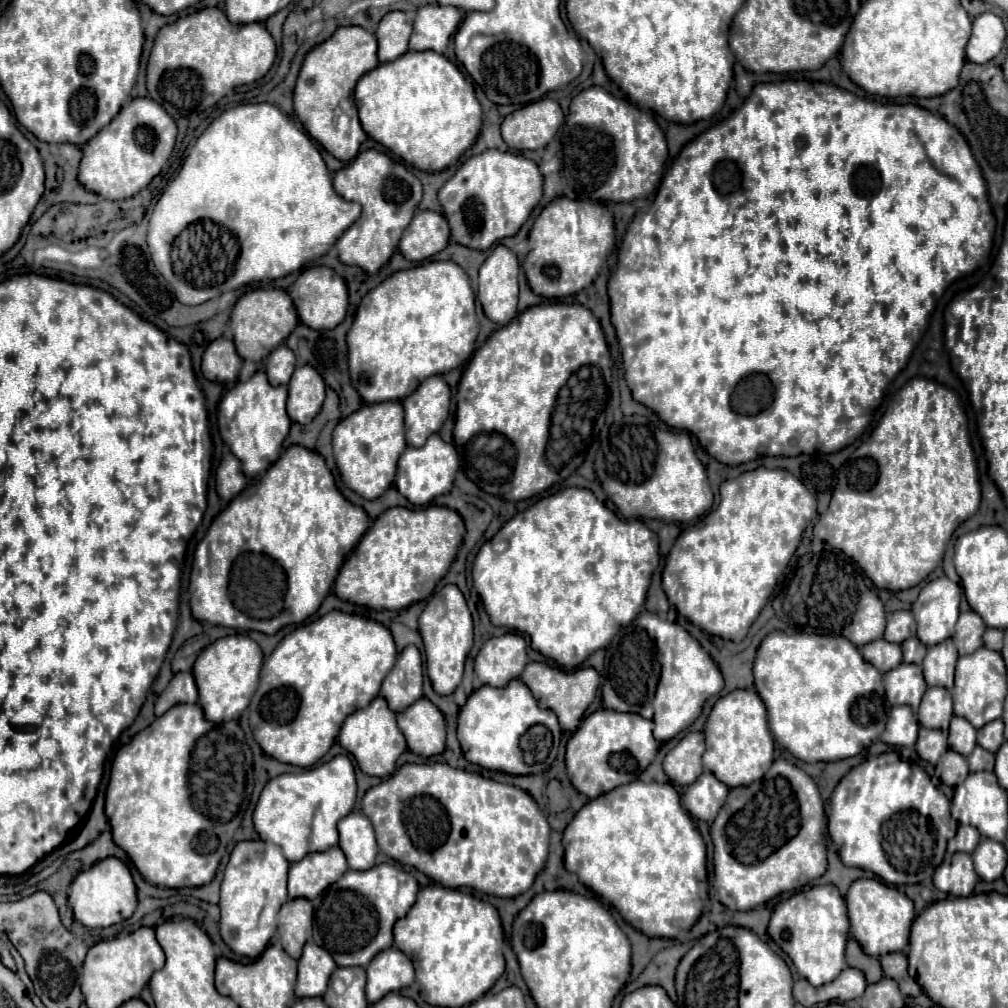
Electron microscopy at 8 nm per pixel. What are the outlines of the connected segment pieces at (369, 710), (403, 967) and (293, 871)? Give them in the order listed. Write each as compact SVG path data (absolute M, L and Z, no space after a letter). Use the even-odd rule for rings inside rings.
M376 696L366 708L350 714L344 720L338 742L356 758L362 772L380 778L386 778L396 770L396 760L406 750L406 740L396 724L396 714L388 708L382 696Z
M386 948L374 956L366 968L368 984L366 998L374 1004L384 998L388 992L398 992L414 982L414 968L410 958L398 948Z
M332 846L326 852L310 852L300 862L290 864L288 896L306 896L308 900L314 900L314 896L334 884L346 868L346 856L338 846Z

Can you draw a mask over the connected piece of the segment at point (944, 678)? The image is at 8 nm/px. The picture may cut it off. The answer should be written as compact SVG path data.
M950 638L936 644L936 646L930 646L926 660L922 662L926 684L952 688L954 686L956 660L958 660L958 652L956 652L954 642Z

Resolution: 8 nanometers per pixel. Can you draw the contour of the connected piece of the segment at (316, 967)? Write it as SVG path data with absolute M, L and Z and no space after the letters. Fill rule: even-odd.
M306 942L304 952L298 960L298 980L296 996L322 996L328 986L328 978L336 964L332 956L314 942Z

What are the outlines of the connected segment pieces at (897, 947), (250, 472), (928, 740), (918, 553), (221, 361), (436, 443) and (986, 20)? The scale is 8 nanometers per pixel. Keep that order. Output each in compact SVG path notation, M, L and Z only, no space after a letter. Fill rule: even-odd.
M860 878L852 882L848 894L848 918L850 934L858 940L862 950L870 956L882 956L886 952L900 952L908 944L910 926L914 920L914 902L894 886L888 886L876 878Z
M262 370L246 382L238 382L222 396L218 404L218 430L222 440L240 460L246 476L260 476L274 464L274 460L278 460L282 442L292 424L286 414L286 396L286 386L272 386Z
M920 728L918 732L918 742L916 742L916 750L920 754L922 760L930 762L930 764L936 764L938 758L948 750L948 744L946 744L946 736L940 732L940 730L934 730L934 728Z
M914 378L898 390L870 438L854 450L842 468L828 512L814 526L814 534L856 560L876 588L908 590L928 578L942 562L952 532L978 510L978 492L976 459L958 396L938 382Z
M224 336L214 340L202 356L202 374L212 382L236 382L240 366L242 358L238 356L234 342Z
M432 434L424 446L420 446L420 448L408 446L406 452L400 456L398 472L396 472L396 488L412 504L424 506L424 504L430 504L436 496L450 492L450 488L454 484L456 470L458 470L456 448L448 442L444 442L438 434Z
M984 12L972 22L972 36L966 44L966 58L970 62L984 64L1002 50L1004 40L1006 28L1002 20L992 12Z

